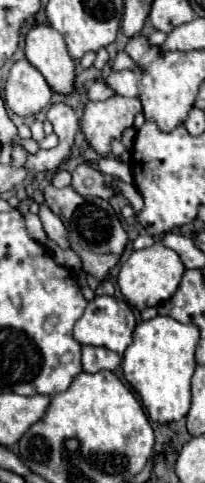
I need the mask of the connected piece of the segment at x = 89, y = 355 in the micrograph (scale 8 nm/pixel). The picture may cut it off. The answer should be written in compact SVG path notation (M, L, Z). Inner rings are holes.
M83 346L83 370L99 372L99 370L115 370L121 364L121 356L107 348Z

